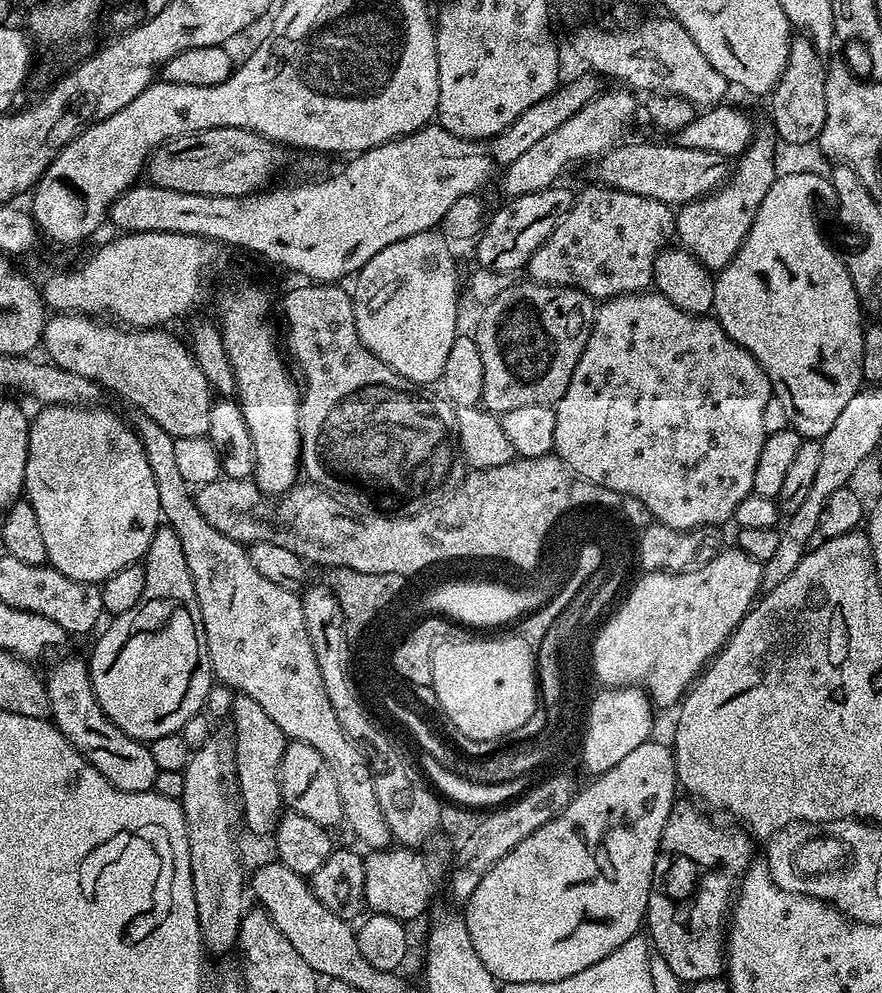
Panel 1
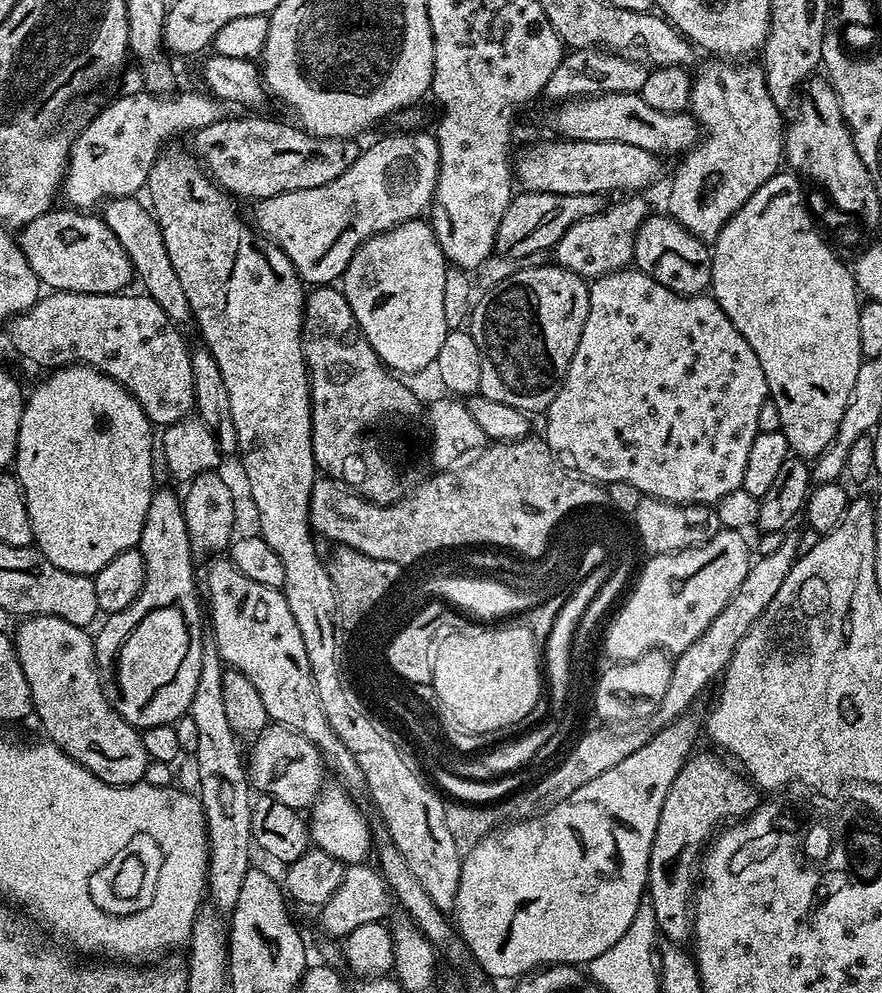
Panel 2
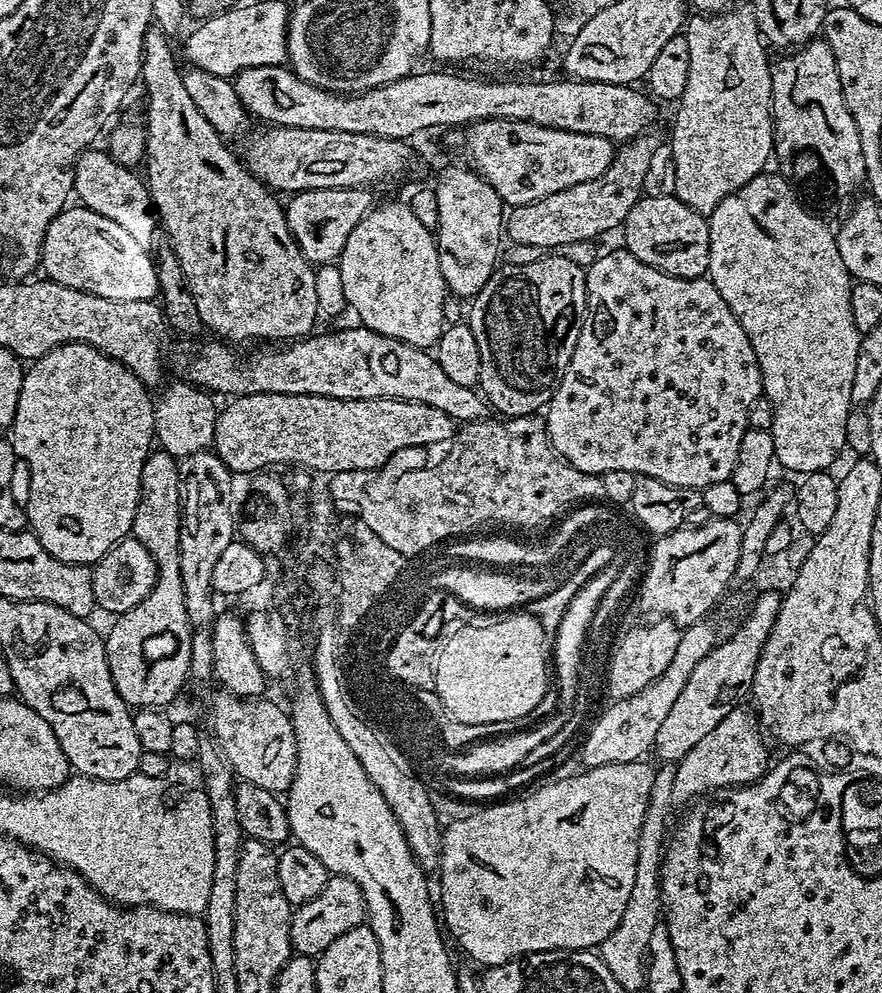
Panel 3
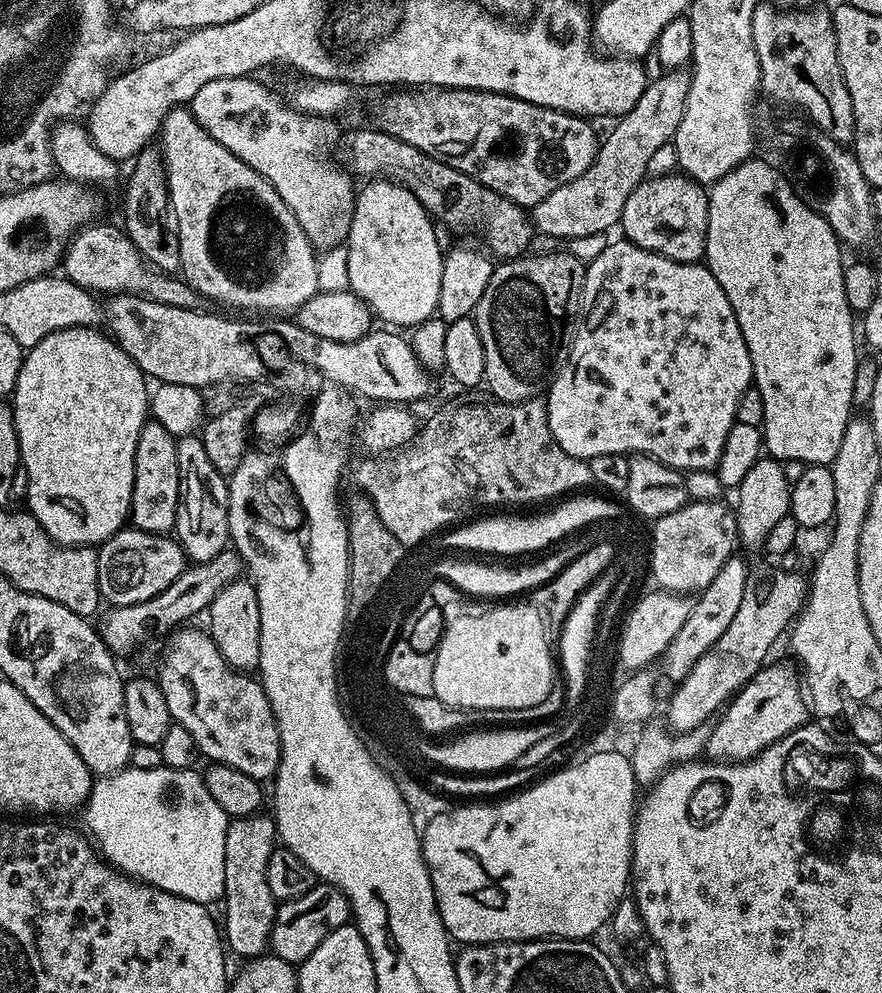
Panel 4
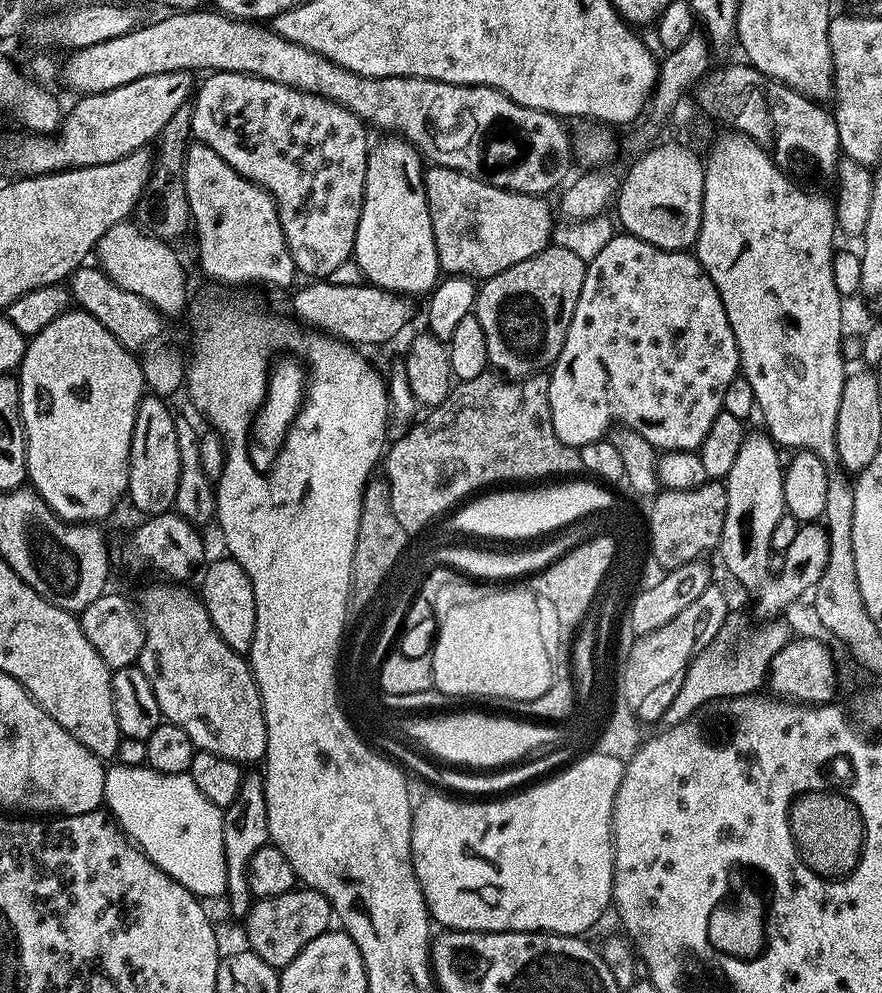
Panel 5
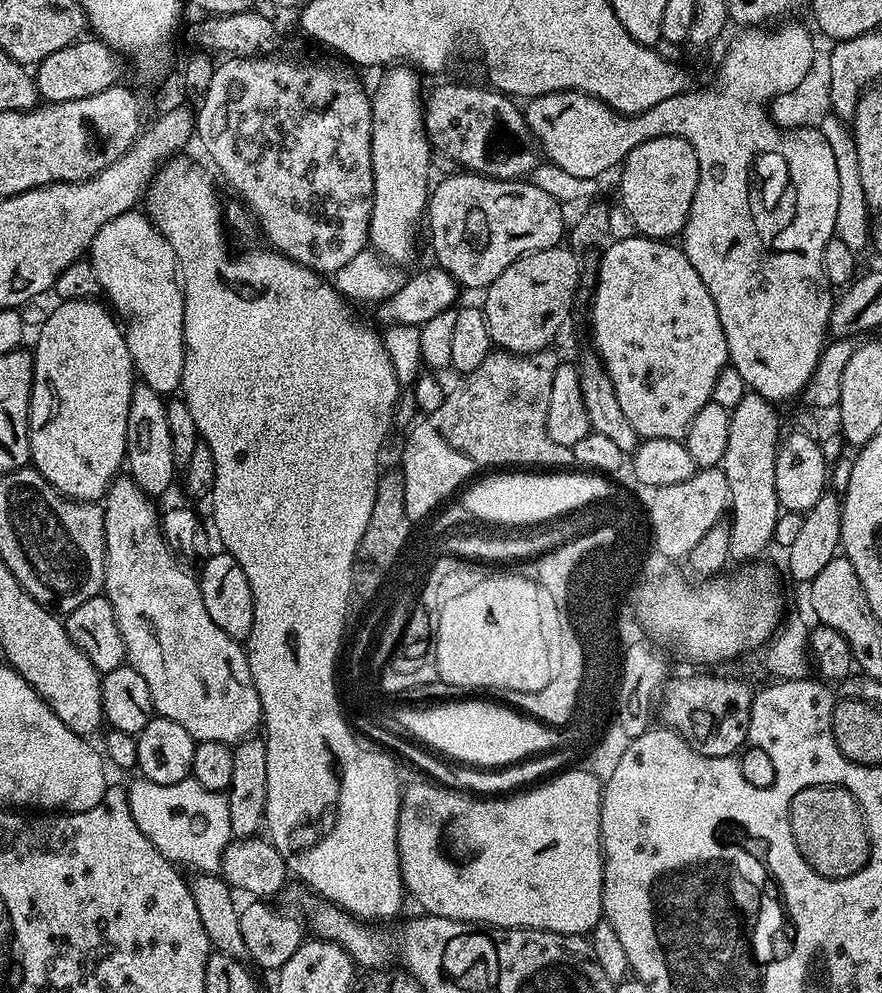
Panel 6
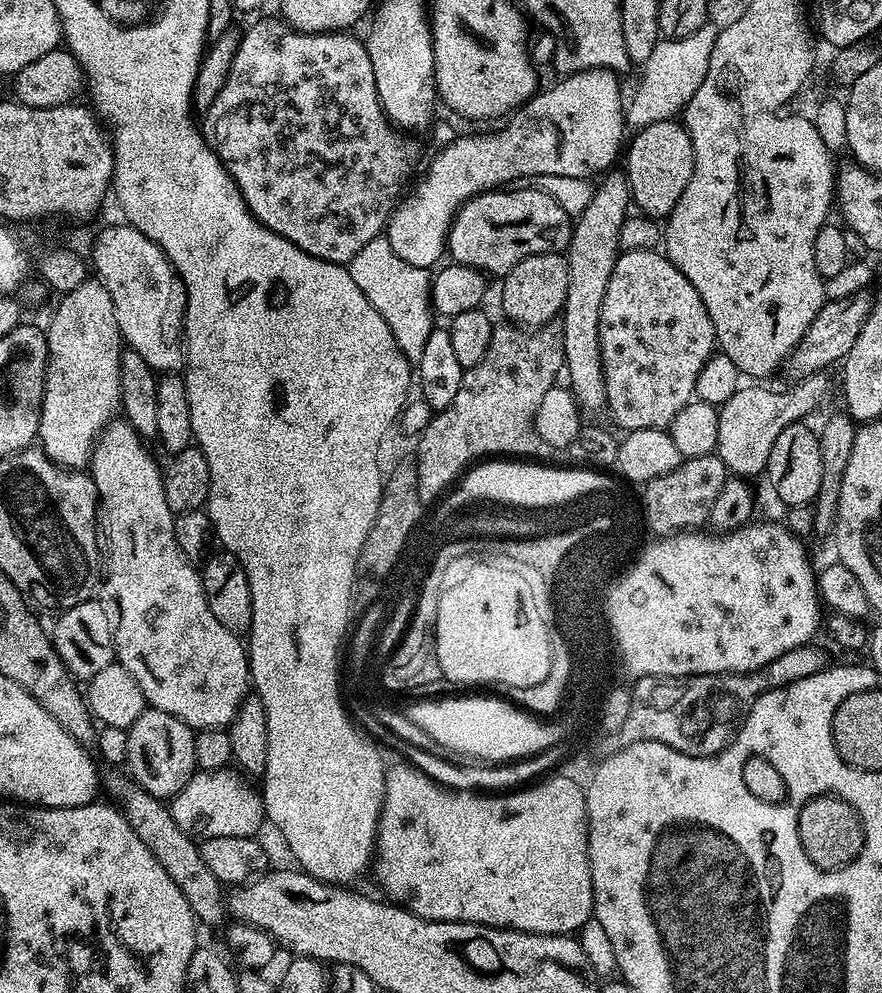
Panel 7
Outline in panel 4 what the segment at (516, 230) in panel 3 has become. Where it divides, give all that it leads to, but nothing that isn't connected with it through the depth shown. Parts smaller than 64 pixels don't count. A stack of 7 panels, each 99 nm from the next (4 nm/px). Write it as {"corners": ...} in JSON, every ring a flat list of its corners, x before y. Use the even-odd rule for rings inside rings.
{"corners":[[664,70,661,76,649,79,646,90,634,110,615,121,608,137,599,141,594,162,574,182,550,190,542,202,531,205,530,219,537,233,553,235,560,242,587,235,611,233,619,225,626,198,649,175,652,159,673,143,682,110,686,110,686,94,690,94,692,73,688,70]]}

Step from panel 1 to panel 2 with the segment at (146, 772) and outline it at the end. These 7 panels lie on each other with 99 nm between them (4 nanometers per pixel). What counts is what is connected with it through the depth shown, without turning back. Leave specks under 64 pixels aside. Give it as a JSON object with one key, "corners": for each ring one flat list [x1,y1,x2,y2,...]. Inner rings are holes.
{"corners":[[29,616,19,621,20,629,14,632,18,662,22,662,22,674,30,682,32,711,44,727,43,735,57,744,70,758,74,758,96,777,110,785,139,783,148,765,148,755,139,729,126,722,109,702,101,682,96,660,95,639,85,628,74,626,57,616]]}

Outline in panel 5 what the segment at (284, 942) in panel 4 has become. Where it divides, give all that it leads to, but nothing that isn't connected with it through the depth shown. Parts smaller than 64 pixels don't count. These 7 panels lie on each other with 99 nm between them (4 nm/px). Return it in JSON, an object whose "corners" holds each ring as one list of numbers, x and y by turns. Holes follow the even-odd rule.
{"corners":[[300,886,286,894,265,896,257,899,247,914,247,947,270,966,282,970,294,962,294,958,298,958,306,942,314,942,318,934,329,931,333,927,332,920,334,924,332,903,314,888]]}

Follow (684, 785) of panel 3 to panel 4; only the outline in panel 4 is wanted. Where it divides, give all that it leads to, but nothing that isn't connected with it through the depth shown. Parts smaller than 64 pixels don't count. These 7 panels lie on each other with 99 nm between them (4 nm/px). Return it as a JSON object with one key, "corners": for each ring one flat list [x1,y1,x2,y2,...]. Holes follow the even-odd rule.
{"corners":[[768,662,761,666,758,674,754,674,754,678,750,678,732,697,712,724,712,733,704,751,713,761,752,760,762,750,778,743,786,734,809,723,810,704,802,691,802,680,797,669,791,663,772,663]]}

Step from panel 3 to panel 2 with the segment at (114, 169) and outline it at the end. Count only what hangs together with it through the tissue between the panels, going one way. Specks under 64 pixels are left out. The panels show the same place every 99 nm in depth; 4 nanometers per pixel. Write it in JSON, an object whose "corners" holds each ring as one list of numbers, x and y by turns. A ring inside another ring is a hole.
{"corners":[[120,196,118,199,107,201,102,208,103,220,127,252,132,262,133,273,138,280,140,278,144,286,143,291,158,302,158,306,166,311,172,321,178,326,185,326,184,324,190,324,192,320,192,311,186,300,186,292,174,271,174,266,171,265,160,224,155,215,145,205,144,209,138,201,137,197,131,196]]}

